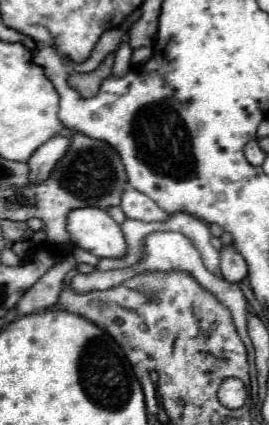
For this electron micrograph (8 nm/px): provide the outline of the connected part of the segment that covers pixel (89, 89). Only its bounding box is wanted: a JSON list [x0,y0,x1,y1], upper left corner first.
[69,54,115,98]

